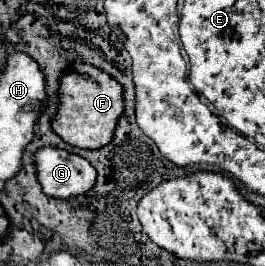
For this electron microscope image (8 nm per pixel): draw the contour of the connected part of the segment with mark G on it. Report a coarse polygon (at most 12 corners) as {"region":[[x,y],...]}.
{"region":[[43,147],[35,155],[43,193],[71,199],[93,189],[83,157]]}

